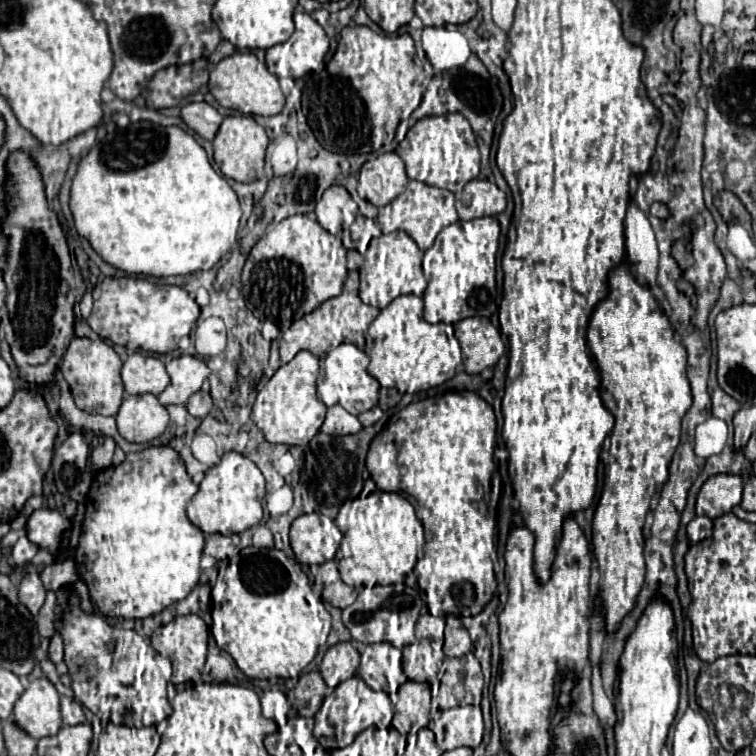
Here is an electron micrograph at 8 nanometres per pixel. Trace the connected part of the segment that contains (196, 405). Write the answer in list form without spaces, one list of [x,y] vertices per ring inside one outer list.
[[[198,390],[196,394],[190,396],[190,400],[186,402],[186,410],[194,416],[194,418],[204,418],[210,410],[212,410],[212,398],[208,392]]]

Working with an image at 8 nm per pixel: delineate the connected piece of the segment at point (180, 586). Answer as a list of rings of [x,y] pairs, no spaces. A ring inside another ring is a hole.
[[[150,446],[144,448],[140,452],[130,452],[126,454],[126,460],[118,466],[110,466],[106,470],[100,470],[90,486],[90,492],[86,496],[86,518],[84,518],[84,526],[82,526],[82,536],[80,536],[80,544],[76,548],[76,568],[78,568],[78,576],[88,584],[90,590],[90,598],[92,602],[98,606],[98,612],[104,616],[116,616],[116,618],[148,618],[152,614],[162,612],[164,608],[172,606],[178,600],[184,600],[192,588],[198,584],[200,580],[200,556],[202,556],[202,548],[204,548],[204,534],[200,528],[196,528],[188,516],[186,516],[186,504],[190,502],[190,498],[198,492],[198,486],[192,482],[192,478],[186,472],[184,460],[180,458],[180,454],[170,448],[170,446]]]

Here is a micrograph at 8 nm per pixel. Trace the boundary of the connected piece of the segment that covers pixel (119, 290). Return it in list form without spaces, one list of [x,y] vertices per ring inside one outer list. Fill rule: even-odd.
[[[106,276],[92,292],[94,308],[88,316],[88,326],[104,340],[124,346],[130,352],[172,352],[182,336],[192,332],[200,316],[200,306],[196,300],[180,286],[156,286],[148,280],[122,276]]]

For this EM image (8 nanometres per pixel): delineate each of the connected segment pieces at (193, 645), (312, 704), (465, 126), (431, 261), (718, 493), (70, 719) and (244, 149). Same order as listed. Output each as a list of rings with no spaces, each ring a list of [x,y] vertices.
[[[186,614],[186,616],[176,616],[172,622],[160,626],[152,638],[152,648],[158,650],[162,656],[170,658],[172,662],[172,684],[182,684],[182,682],[198,682],[202,668],[204,668],[204,660],[206,660],[206,652],[208,652],[208,626],[206,622],[196,616],[196,614]]]
[[[318,670],[302,674],[295,688],[287,693],[292,707],[302,717],[314,717],[318,708],[322,706],[326,694],[326,684]]]
[[[458,112],[426,116],[418,120],[408,130],[406,138],[398,144],[396,154],[404,160],[410,180],[418,180],[436,188],[446,188],[450,192],[462,190],[464,184],[474,180],[480,172],[480,152],[476,146],[474,132],[468,120]]]
[[[496,218],[458,220],[446,226],[430,250],[426,250],[422,268],[428,288],[424,290],[424,318],[432,324],[456,324],[468,316],[492,316],[496,304],[496,252],[500,244],[500,224]]]
[[[716,474],[710,476],[696,500],[696,514],[718,518],[740,504],[744,490],[744,478],[740,474]]]
[[[60,698],[60,708],[62,708],[62,724],[64,726],[74,726],[74,724],[84,724],[86,716],[82,712],[82,704],[74,698]]]
[[[226,116],[214,138],[214,162],[226,178],[254,182],[264,176],[264,154],[268,146],[266,130],[252,116]]]

